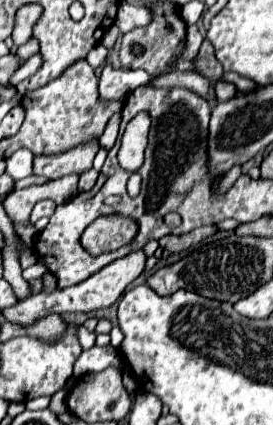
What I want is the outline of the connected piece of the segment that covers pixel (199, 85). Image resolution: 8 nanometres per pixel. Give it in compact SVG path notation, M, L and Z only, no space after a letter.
M169 73L165 77L155 79L151 85L161 85L161 87L189 87L189 89L197 91L203 99L207 99L211 103L211 107L217 105L217 97L215 97L213 85L209 83L209 79L205 79L203 75L197 75L197 73Z

